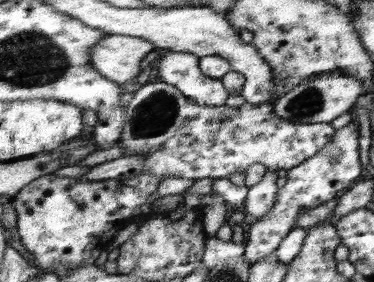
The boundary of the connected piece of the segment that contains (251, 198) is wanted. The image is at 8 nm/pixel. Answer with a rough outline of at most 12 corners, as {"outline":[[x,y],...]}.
{"outline":[[267,171],[249,188],[243,209],[248,221],[264,217],[279,191],[276,172]]}

